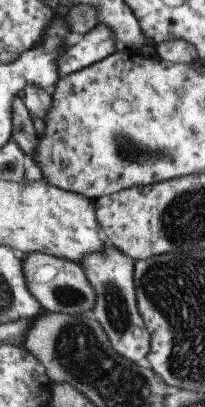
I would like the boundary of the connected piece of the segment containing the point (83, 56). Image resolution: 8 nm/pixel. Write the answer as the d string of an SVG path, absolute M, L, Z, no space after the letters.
M98 24L83 36L76 37L59 57L59 79L113 54L116 51L115 43L114 30L104 24Z

